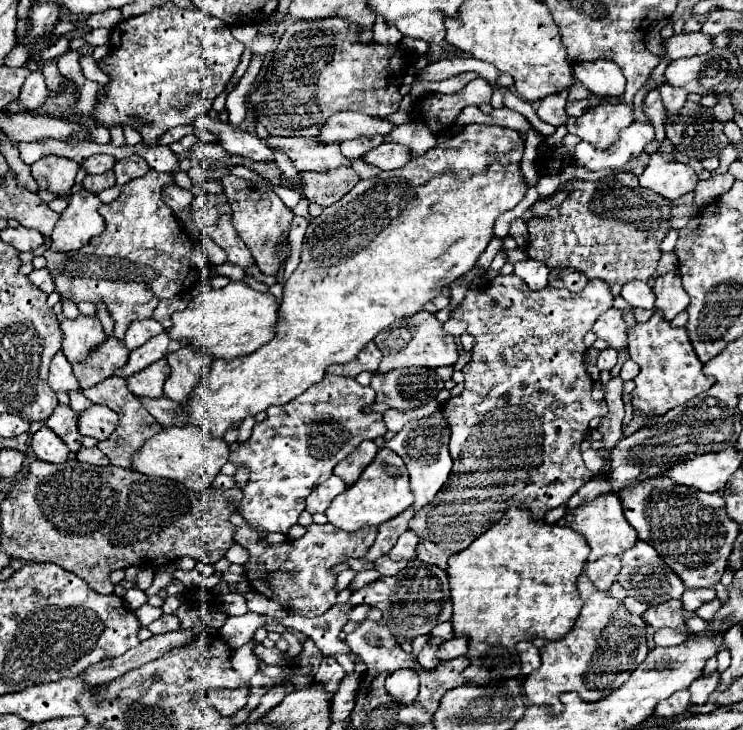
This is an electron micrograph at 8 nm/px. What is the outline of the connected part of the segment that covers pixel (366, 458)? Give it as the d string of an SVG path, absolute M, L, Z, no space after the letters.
M364 440L352 454L348 454L348 458L344 458L334 468L334 474L340 476L346 482L346 486L352 486L360 478L362 470L372 462L376 452L378 452L378 446L372 440Z

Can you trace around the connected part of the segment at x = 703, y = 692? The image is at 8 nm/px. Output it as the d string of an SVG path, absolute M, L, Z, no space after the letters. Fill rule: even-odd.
M716 670L716 674L710 674L710 676L700 676L700 678L696 678L694 682L692 682L692 686L690 688L698 688L698 692L694 692L692 694L692 702L696 702L696 704L702 704L702 702L706 702L708 700L708 696L710 696L710 688L716 688L718 686L718 682L720 682L720 672Z

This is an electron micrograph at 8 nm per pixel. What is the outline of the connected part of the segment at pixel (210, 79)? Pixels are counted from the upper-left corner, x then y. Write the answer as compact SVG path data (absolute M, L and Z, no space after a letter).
M172 2L146 14L122 20L112 28L110 38L112 48L108 56L98 62L104 74L108 74L110 82L100 88L100 96L94 104L94 112L90 114L90 118L106 128L130 124L134 130L140 132L142 144L146 146L156 146L158 138L164 132L182 124L194 124L194 120L202 112L210 110L214 98L226 90L244 52L244 46L232 36L226 22L216 16L204 14L198 8L182 10Z

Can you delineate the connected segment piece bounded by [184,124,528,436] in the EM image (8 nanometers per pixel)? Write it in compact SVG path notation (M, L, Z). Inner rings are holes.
M468 124L454 138L450 138L450 140L434 146L432 150L428 150L428 154L410 160L406 166L402 166L398 170L380 172L376 178L360 180L344 198L340 198L340 202L334 202L332 206L326 206L322 210L322 214L310 222L310 226L306 230L306 236L304 236L300 266L296 268L296 272L284 284L284 300L282 300L282 306L278 310L276 336L268 344L260 346L258 350L254 350L248 356L236 358L232 362L220 362L220 360L212 362L212 366L206 370L204 382L200 384L200 390L198 390L196 398L192 398L192 402L188 406L184 406L184 410L188 410L188 414L190 414L190 424L202 426L212 436L224 436L230 426L240 424L248 414L258 414L258 412L266 410L272 404L286 404L286 402L294 400L306 388L310 388L312 384L320 382L324 378L324 374L326 374L326 368L330 364L346 364L346 362L354 360L358 356L358 352L378 332L386 330L394 320L406 318L406 316L412 316L412 314L420 312L426 302L430 302L434 296L438 296L438 292L440 292L442 286L446 286L448 282L454 282L456 278L460 278L462 274L466 274L476 264L478 256L484 252L484 248L488 246L488 242L494 236L494 222L496 222L496 218L502 212L512 210L526 196L528 184L526 184L524 174L520 170L522 154L524 154L524 140L522 140L522 136L518 132L514 132L510 128L502 128L502 126Z

